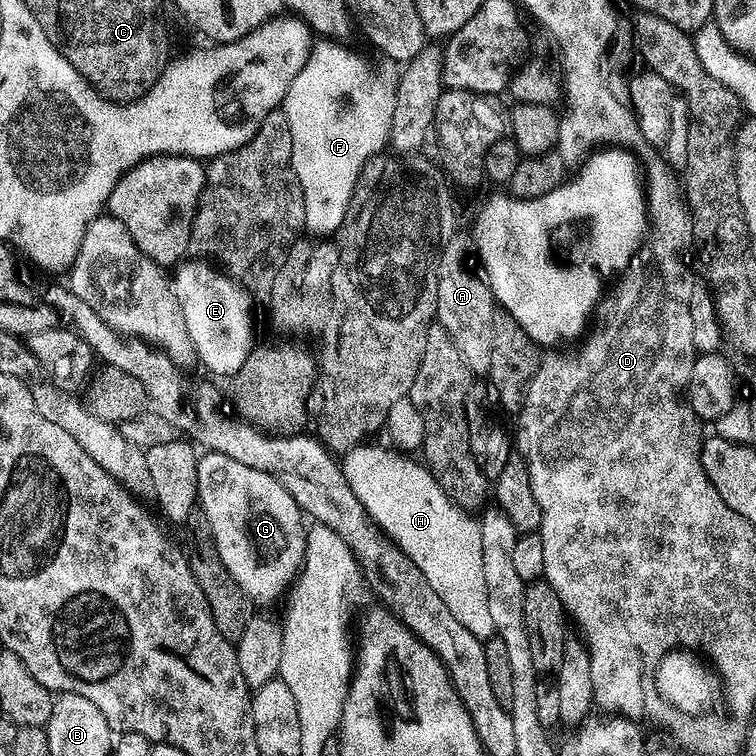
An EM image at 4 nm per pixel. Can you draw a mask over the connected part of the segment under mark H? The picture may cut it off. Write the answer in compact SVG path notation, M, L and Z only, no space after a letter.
M374 442L360 443L356 448L343 455L342 467L350 490L354 492L358 498L358 502L364 508L364 511L376 528L419 568L421 574L426 578L428 585L434 590L434 594L438 594L438 598L442 598L442 602L446 602L446 610L450 610L450 614L454 614L454 618L458 618L458 622L462 622L462 626L466 626L466 630L470 630L470 634L481 638L487 638L493 635L494 622L490 619L490 606L486 602L486 577L482 575L482 534L480 533L480 525L477 517L453 504L446 493L436 485L436 481L432 479L431 472L423 463L415 464L414 461L407 460L400 452L391 452L388 448L379 448L378 445L370 443Z

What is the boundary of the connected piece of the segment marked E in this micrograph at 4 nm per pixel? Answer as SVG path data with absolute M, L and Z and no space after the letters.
M200 258L181 263L175 272L172 289L178 298L178 306L182 306L186 330L190 330L195 359L200 359L214 375L230 378L240 369L242 362L246 362L254 347L252 297L241 284Z

